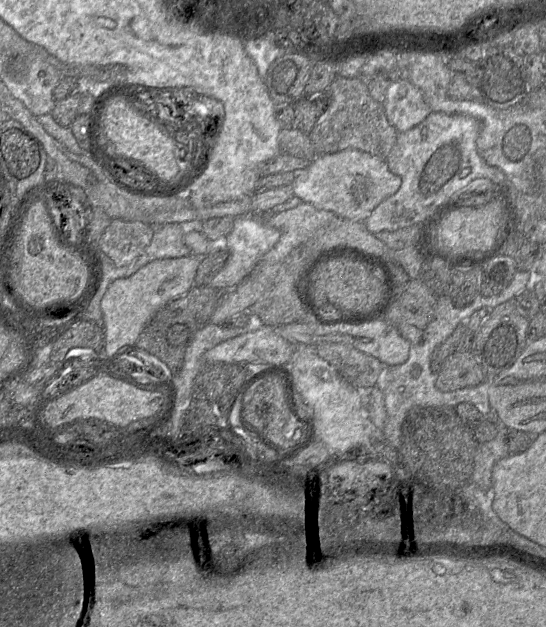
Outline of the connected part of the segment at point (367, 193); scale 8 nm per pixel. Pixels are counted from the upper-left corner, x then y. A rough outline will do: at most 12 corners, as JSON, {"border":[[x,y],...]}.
{"border":[[281,129],[280,152],[312,160],[294,196],[365,221],[399,190],[385,158],[317,154],[309,133]]}

